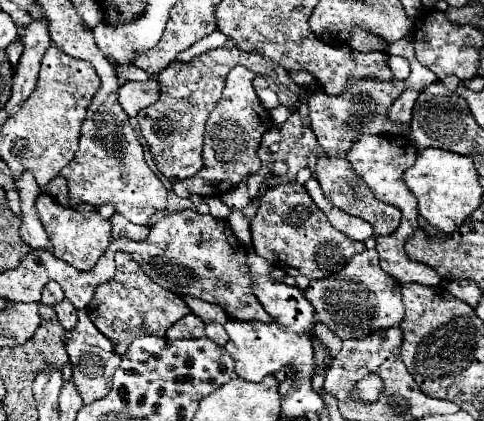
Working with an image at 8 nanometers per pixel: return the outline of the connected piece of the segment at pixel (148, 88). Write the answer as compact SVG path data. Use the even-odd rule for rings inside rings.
M154 80L146 82L124 82L118 88L118 104L128 116L136 116L140 110L148 108L158 100L160 86Z

